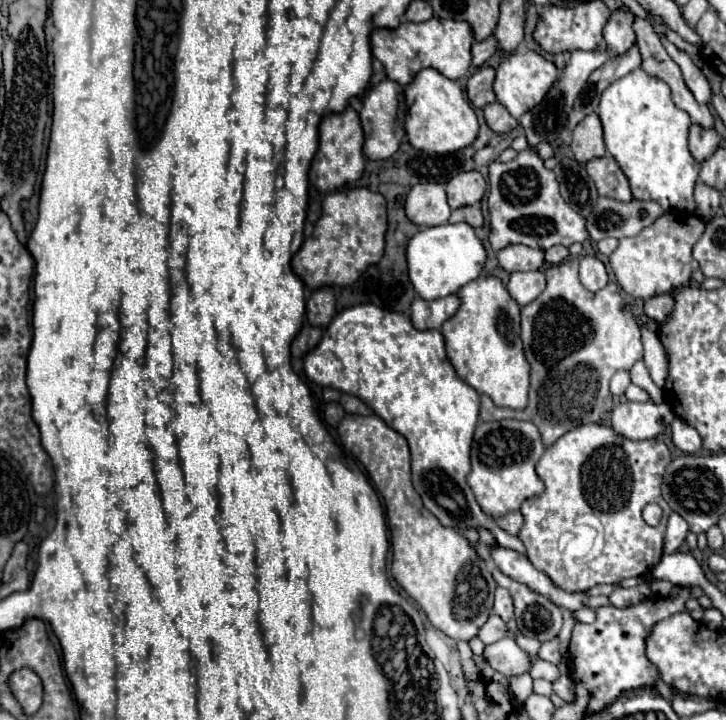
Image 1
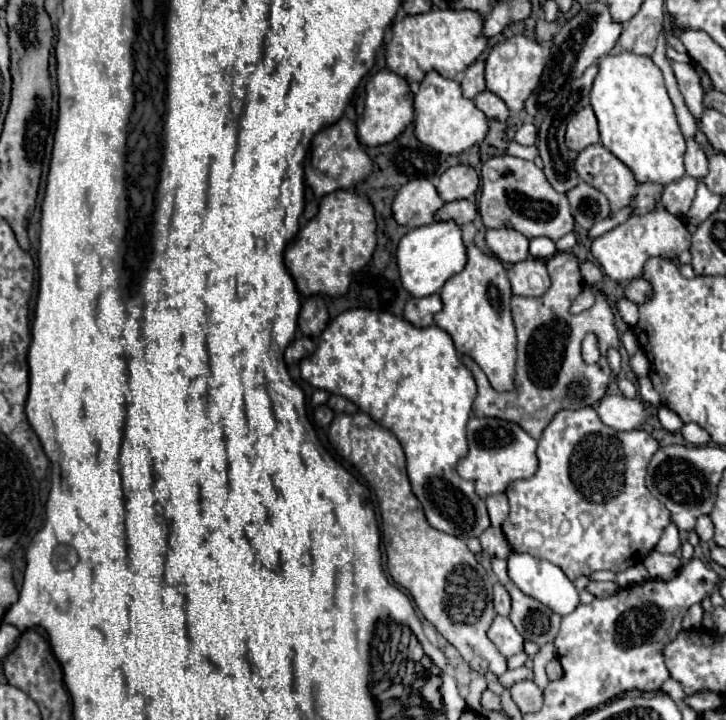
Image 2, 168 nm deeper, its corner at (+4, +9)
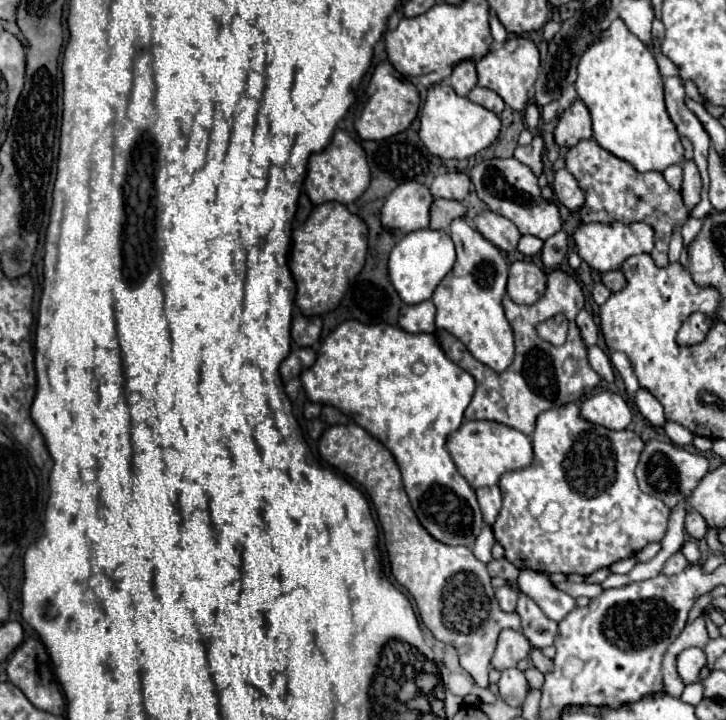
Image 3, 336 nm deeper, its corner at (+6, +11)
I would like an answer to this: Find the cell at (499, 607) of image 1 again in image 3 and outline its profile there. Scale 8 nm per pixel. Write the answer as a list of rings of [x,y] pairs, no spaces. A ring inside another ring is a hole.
[[[503,586],[499,590],[495,590],[495,596],[499,600],[499,606],[503,612],[513,612],[517,606],[517,592],[513,592],[509,586]]]

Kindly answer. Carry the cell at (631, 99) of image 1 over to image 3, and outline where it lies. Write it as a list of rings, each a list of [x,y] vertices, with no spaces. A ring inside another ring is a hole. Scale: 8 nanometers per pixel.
[[[621,18],[613,20],[613,24],[605,32],[601,32],[599,38],[593,44],[589,44],[589,48],[585,48],[585,52],[581,54],[577,66],[575,90],[591,112],[593,138],[597,140],[599,146],[609,150],[617,158],[633,164],[639,172],[649,172],[649,170],[663,172],[667,166],[683,162],[683,146],[679,134],[665,110],[663,78],[657,70],[657,62],[651,50],[635,34],[629,32],[629,28]]]

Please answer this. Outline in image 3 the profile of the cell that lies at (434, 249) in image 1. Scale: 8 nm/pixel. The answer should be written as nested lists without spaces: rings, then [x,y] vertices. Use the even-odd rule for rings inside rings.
[[[417,230],[403,236],[389,254],[389,280],[405,304],[429,300],[437,284],[455,264],[455,246],[449,234],[441,230]]]

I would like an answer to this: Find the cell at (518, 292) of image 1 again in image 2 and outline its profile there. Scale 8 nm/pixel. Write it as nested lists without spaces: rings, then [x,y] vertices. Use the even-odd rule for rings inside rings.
[[[527,258],[509,268],[509,282],[517,296],[541,296],[549,288],[549,274],[545,262],[539,258]]]

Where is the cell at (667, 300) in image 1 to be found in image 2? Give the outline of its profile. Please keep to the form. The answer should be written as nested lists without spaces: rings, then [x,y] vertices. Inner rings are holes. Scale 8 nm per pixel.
[[[637,278],[637,280],[633,280],[633,282],[629,282],[629,284],[625,286],[625,294],[627,294],[627,298],[629,298],[631,302],[635,302],[635,304],[649,302],[649,300],[651,300],[651,294],[653,294],[651,282],[647,282],[645,278]]]

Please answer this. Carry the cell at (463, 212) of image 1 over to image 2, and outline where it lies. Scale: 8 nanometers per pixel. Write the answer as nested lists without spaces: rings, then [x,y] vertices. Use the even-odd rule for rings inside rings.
[[[455,200],[455,202],[447,202],[435,214],[435,220],[455,220],[457,224],[467,224],[467,222],[473,222],[475,216],[477,216],[477,208],[475,208],[473,202]]]

